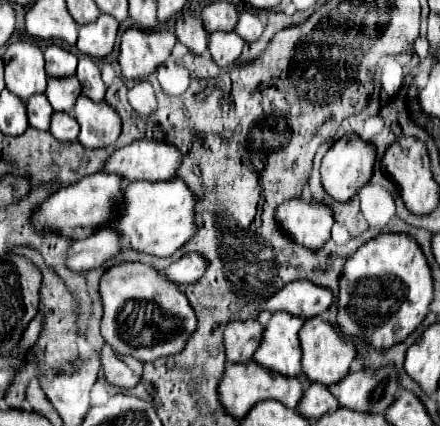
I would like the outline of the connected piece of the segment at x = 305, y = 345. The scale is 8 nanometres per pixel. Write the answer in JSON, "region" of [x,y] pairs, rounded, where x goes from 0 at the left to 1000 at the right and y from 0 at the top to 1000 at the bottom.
{"region":[[[705,744],[691,754],[691,768],[682,772],[677,796],[686,815],[686,871],[700,894],[732,899],[745,908],[786,885],[795,852],[809,838],[809,819],[805,819],[805,805],[791,805],[759,763],[732,754],[727,744]]]}

